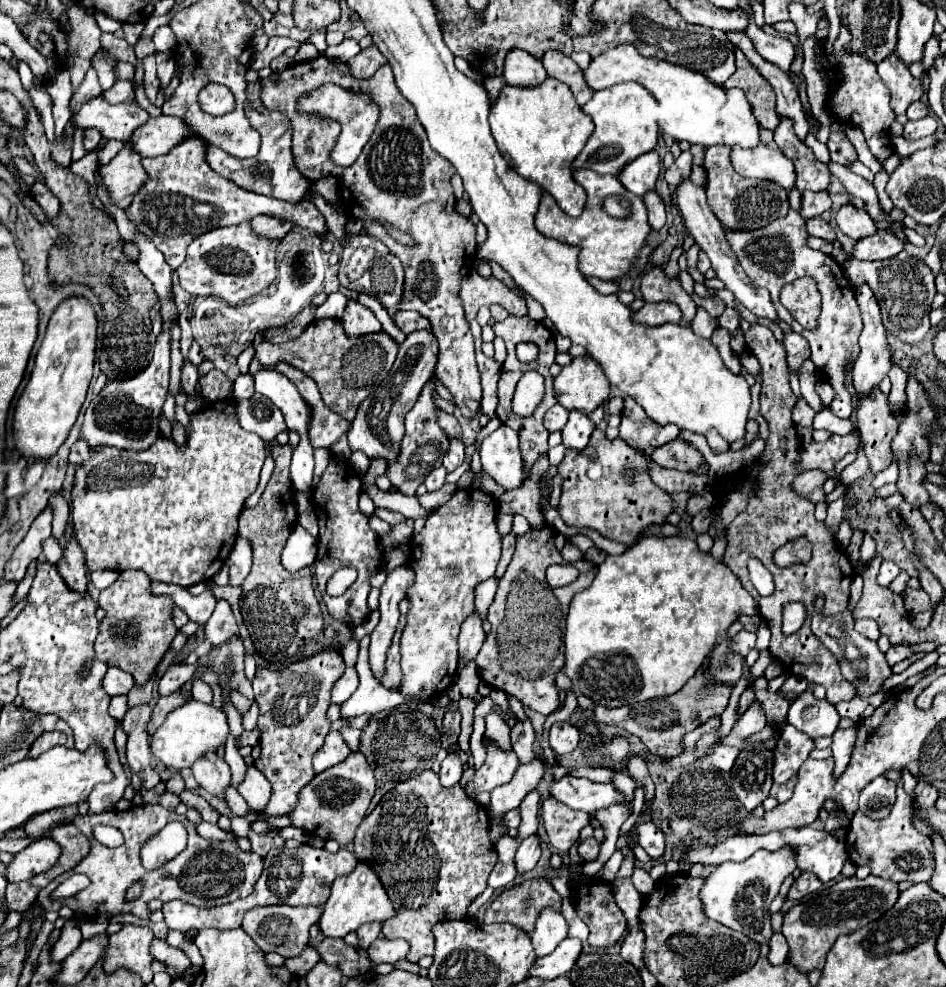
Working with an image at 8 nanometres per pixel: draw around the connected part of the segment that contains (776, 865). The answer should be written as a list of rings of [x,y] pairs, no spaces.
[[[783,846],[775,852],[757,850],[751,858],[743,862],[725,862],[717,866],[717,870],[705,880],[701,888],[701,900],[705,904],[705,912],[709,918],[743,932],[745,936],[757,940],[759,944],[769,944],[771,930],[771,914],[769,906],[777,896],[783,880],[797,868],[797,852],[791,846]]]

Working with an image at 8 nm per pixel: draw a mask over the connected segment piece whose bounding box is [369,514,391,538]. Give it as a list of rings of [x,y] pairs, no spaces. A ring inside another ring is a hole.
[[[375,514],[369,518],[369,524],[371,524],[373,532],[375,532],[379,538],[383,538],[383,536],[387,536],[387,534],[391,532],[391,526],[389,526],[385,520],[381,520],[379,516],[375,516]]]

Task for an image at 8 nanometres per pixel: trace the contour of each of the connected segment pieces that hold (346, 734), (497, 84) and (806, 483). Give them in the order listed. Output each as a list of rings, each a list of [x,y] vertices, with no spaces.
[[[346,728],[340,731],[345,742],[352,751],[358,751],[359,749],[359,738],[361,736],[360,729]]]
[[[499,76],[499,78],[485,78],[485,80],[483,80],[483,86],[485,86],[485,90],[487,90],[487,94],[489,94],[489,100],[491,100],[491,104],[493,104],[493,102],[497,100],[501,88],[507,86],[507,82],[505,82],[503,76]]]
[[[801,472],[799,476],[795,476],[791,488],[797,492],[797,496],[807,498],[811,502],[823,502],[823,482],[827,480],[825,472]]]

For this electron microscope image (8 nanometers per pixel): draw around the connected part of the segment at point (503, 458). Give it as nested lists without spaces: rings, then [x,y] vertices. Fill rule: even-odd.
[[[501,424],[491,436],[481,442],[483,474],[493,478],[505,492],[523,486],[525,460],[519,448],[519,434]]]

